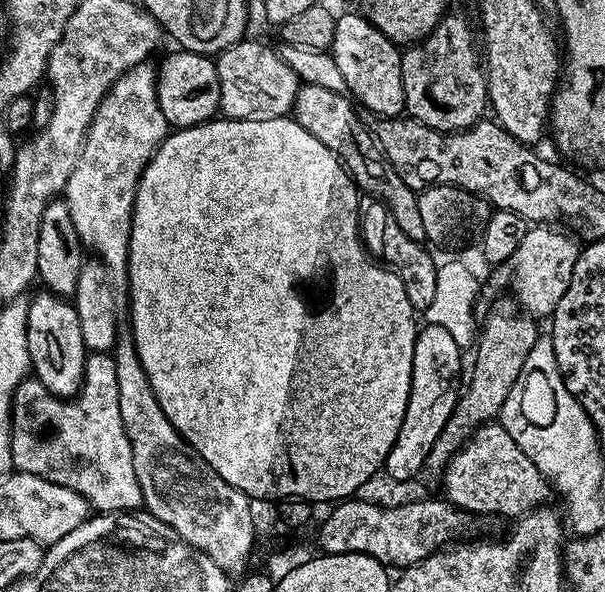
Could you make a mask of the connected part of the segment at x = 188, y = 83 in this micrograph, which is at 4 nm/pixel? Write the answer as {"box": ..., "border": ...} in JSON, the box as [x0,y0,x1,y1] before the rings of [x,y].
{"box":[157,51,220,129],"border":[[[174,51],[157,66],[158,102],[167,126],[187,129],[193,125],[203,125],[219,112],[220,81],[218,66],[205,53]]]}

